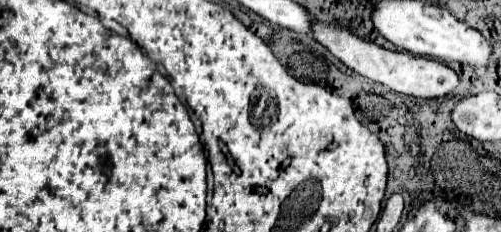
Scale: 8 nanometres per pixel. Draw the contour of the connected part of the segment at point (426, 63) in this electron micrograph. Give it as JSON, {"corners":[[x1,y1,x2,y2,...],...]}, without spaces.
{"corners":[[315,23,313,37,321,45,325,45,347,67,351,67,353,71,361,73,363,77,369,77,369,79,373,79,373,81,397,91,397,93,405,93,405,95,421,97,421,99,437,99,437,97,449,95,461,81,459,75,451,67,447,67,445,63,441,63,437,59,413,57,411,53,403,53,403,51,389,51,389,49,383,49,375,43,367,43,367,41,351,35,349,31,333,27,333,25]]}

